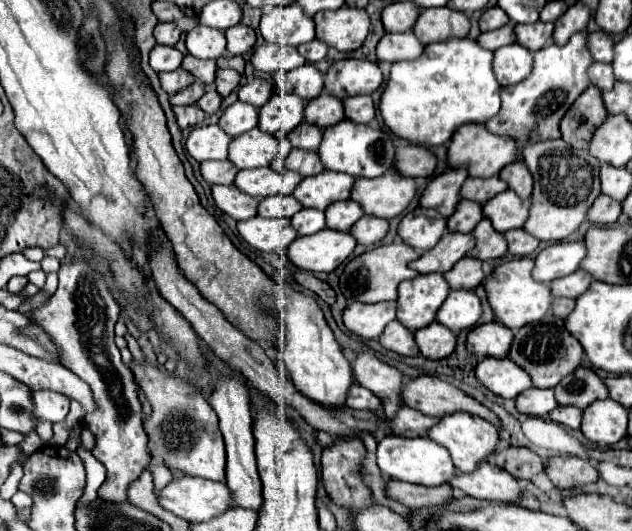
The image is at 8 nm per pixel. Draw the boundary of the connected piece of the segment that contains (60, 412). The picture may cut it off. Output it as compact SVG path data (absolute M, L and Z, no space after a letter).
M52 390L32 392L32 404L34 404L34 410L32 410L34 416L50 422L64 422L68 414L68 396L56 394Z

